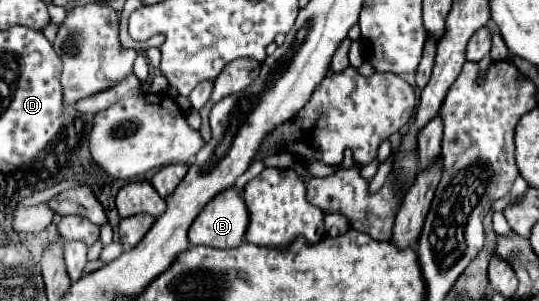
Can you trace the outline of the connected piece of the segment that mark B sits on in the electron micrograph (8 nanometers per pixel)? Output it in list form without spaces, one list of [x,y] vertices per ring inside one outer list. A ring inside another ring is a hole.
[[[225,189],[197,215],[197,221],[193,221],[189,229],[189,241],[191,245],[209,245],[219,249],[239,247],[247,223],[249,215],[243,199],[233,189]]]

